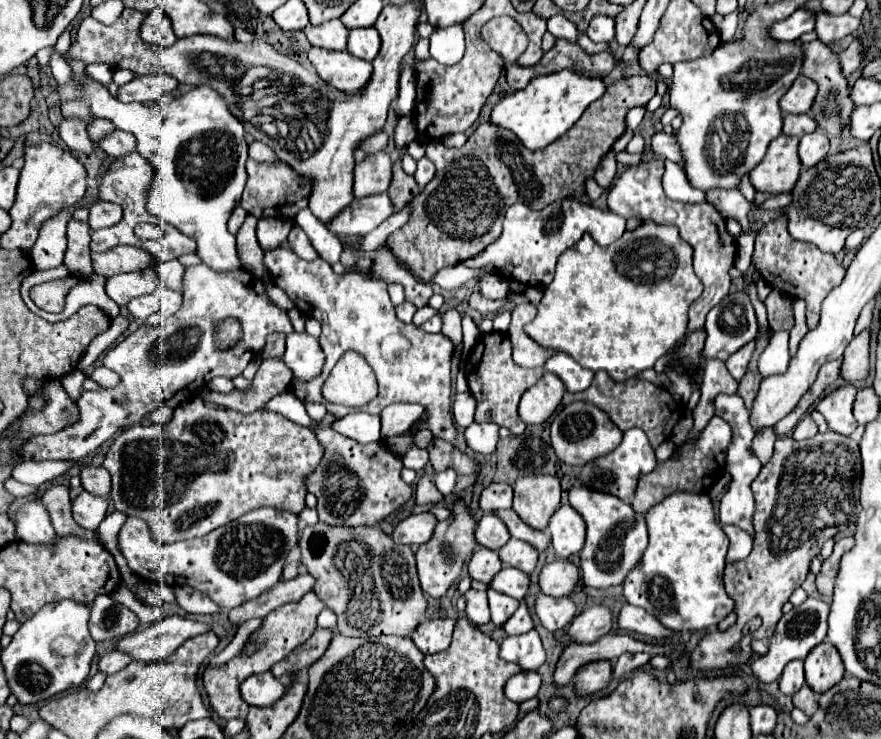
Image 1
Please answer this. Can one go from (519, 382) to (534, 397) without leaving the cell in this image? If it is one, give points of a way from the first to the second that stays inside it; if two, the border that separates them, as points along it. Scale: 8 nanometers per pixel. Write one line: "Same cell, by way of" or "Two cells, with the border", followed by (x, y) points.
Two cells, with the border (526, 425), (519, 416), (518, 405), (520, 404), (521, 396), (540, 380), (544, 371)

